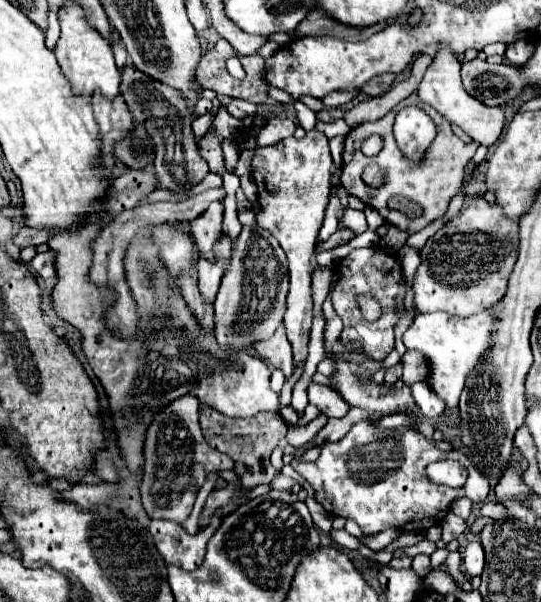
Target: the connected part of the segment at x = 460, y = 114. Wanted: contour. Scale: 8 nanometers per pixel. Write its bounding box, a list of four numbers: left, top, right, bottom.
[417,45,505,147]

